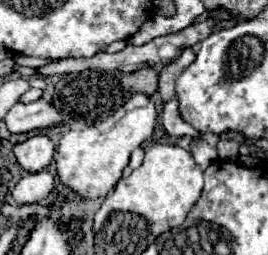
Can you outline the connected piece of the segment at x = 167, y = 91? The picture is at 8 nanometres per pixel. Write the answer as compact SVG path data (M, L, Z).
M185 48L185 52L181 52L181 56L173 62L169 62L161 72L159 72L159 94L163 98L163 102L171 100L175 96L175 80L179 78L179 74L193 64L195 60L195 52L193 48Z

